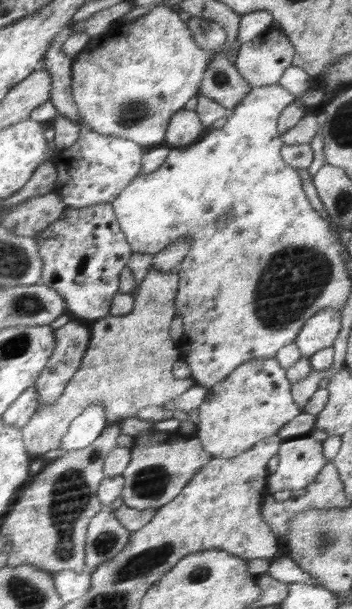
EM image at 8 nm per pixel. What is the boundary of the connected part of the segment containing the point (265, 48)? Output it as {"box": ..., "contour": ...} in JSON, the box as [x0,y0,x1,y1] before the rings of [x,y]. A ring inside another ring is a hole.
{"box":[235,27,295,87],"contour":[[[269,27],[238,49],[235,66],[250,87],[277,84],[292,65],[295,48],[281,28]]]}

